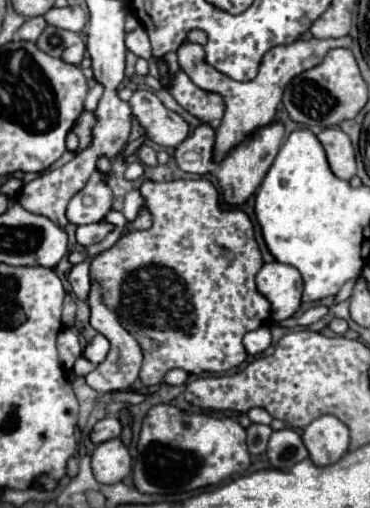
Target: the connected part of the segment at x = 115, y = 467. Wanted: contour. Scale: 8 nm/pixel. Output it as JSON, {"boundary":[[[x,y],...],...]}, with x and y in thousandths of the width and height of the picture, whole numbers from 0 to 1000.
{"boundary":[[[295,864],[257,880],[246,919],[268,951],[322,951],[354,931],[354,896],[327,864]]]}

